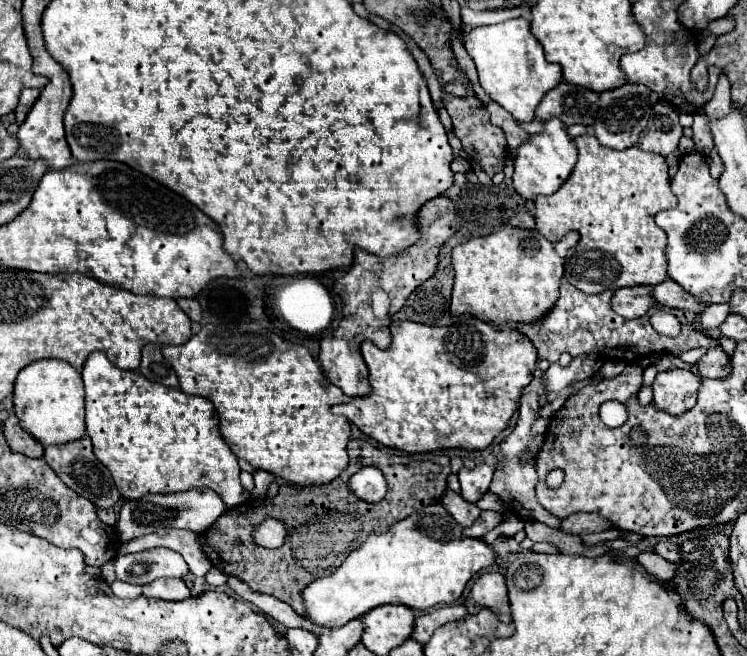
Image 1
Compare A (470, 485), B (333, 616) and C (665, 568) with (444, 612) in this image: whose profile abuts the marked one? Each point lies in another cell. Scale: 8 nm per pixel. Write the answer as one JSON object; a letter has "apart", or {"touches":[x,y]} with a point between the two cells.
{"A":"apart","B":{"touches":[439,605]},"C":"apart"}

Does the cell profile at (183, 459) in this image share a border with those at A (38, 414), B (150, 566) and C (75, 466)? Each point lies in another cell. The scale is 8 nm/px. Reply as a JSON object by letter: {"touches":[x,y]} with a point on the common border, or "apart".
{"A":{"touches":[84,402]},"B":"apart","C":{"touches":[104,465]}}

